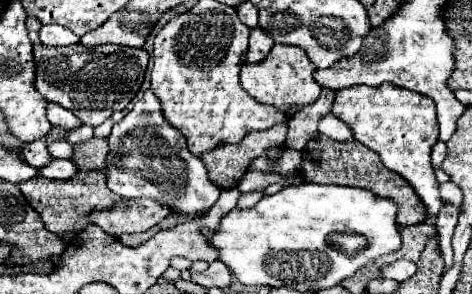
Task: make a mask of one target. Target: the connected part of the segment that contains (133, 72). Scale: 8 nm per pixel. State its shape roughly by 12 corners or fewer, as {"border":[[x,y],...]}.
{"border":[[27,16],[37,92],[103,124],[139,92],[145,50],[53,48]]}

